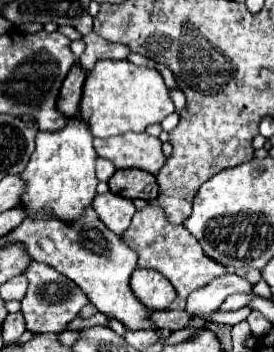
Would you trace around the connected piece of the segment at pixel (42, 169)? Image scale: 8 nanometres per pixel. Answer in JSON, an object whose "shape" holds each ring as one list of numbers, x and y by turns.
{"shape":[[78,116,66,120,66,128,60,132,38,132,36,150,22,170,20,178,26,188,20,196,20,206,28,218,48,216,62,222,76,222,96,196,96,150,92,146,92,134,84,120]]}

